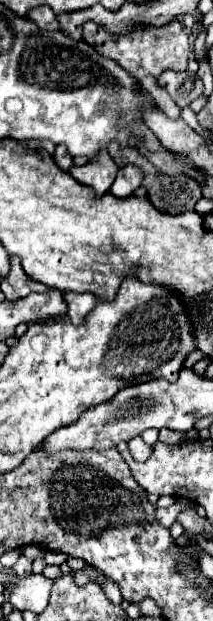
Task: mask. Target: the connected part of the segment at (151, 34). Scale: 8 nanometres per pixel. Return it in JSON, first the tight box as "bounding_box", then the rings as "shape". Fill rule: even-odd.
{"bounding_box":[83,20,189,80],"shape":[[[173,20],[161,28],[145,28],[141,32],[131,32],[125,36],[113,36],[107,34],[101,26],[97,26],[95,22],[87,22],[83,26],[83,40],[87,44],[91,44],[93,48],[99,50],[99,54],[115,60],[119,66],[123,66],[131,76],[135,76],[137,80],[141,80],[143,76],[159,76],[165,70],[175,70],[175,72],[183,72],[187,70],[187,58],[189,58],[189,36],[185,26],[179,20]]]}

